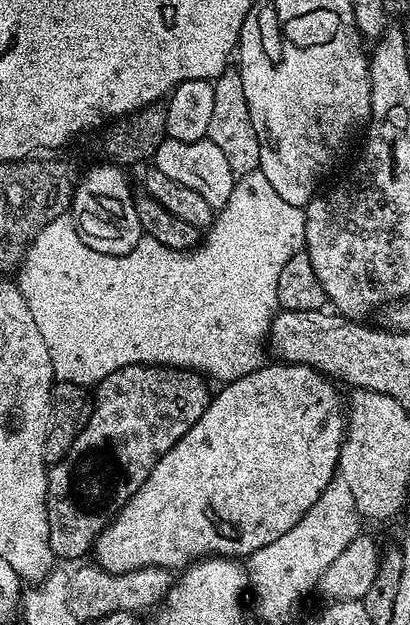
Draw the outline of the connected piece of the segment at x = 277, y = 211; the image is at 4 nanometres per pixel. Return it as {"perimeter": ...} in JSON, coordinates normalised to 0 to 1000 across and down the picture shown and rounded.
{"perimeter":[[[627,272],[588,280],[578,286],[571,304],[561,304],[561,317],[551,323],[551,330],[524,341],[493,387],[463,403],[415,400],[415,394],[395,394],[395,387],[376,387],[376,381],[344,376],[327,400],[317,400],[312,408],[261,410],[246,403],[220,400],[220,394],[210,394],[210,387],[200,387],[185,366],[185,354],[176,350],[173,344],[159,342],[115,354],[93,368],[93,374],[71,387],[68,397],[54,406],[59,424],[49,429],[44,459],[63,477],[63,490],[73,490],[73,502],[112,547],[112,560],[122,560],[127,600],[139,610],[159,608],[183,614],[232,618],[249,605],[259,605],[259,598],[278,598],[278,592],[290,589],[305,589],[320,582],[385,582],[476,592],[490,598],[505,598],[520,610],[527,606],[537,608],[534,611],[554,611],[590,605],[600,598],[644,587],[649,581],[644,557],[649,563],[654,523],[663,518],[663,507],[678,498],[678,438],[688,438],[698,419],[707,419],[707,413],[717,413],[717,406],[727,406],[739,397],[741,334],[707,330],[707,323],[693,322],[668,306],[668,298],[659,298],[659,291],[649,291],[649,278]]]}

